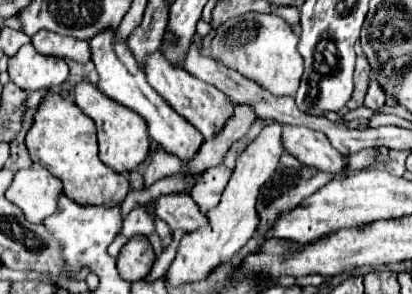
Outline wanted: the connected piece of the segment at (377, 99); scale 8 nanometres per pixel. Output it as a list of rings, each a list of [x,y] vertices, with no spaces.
[[[371,79],[369,81],[369,91],[367,91],[367,97],[365,97],[365,103],[367,103],[367,107],[369,109],[373,109],[373,111],[379,111],[383,105],[385,105],[385,93],[383,93],[383,89],[379,87],[379,83],[375,81],[375,79]]]

